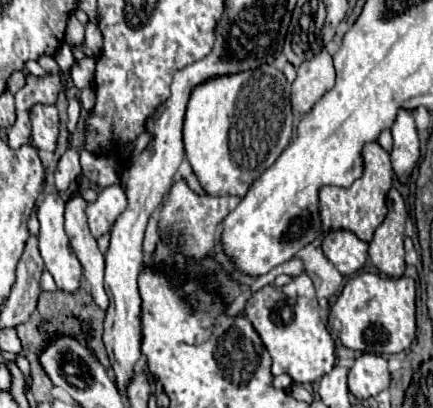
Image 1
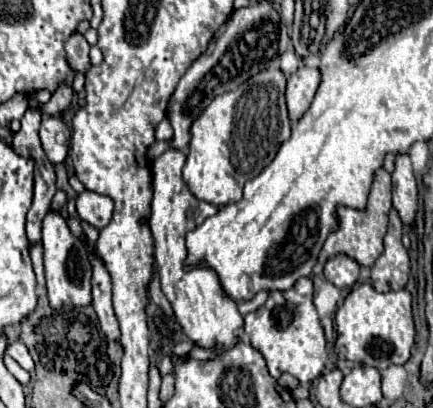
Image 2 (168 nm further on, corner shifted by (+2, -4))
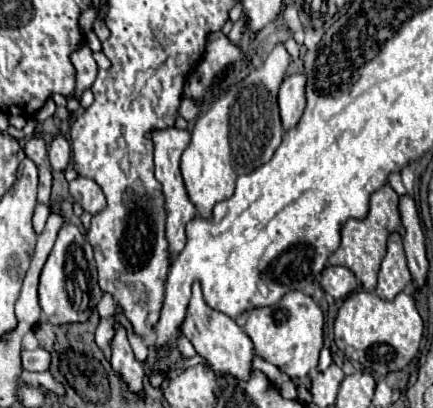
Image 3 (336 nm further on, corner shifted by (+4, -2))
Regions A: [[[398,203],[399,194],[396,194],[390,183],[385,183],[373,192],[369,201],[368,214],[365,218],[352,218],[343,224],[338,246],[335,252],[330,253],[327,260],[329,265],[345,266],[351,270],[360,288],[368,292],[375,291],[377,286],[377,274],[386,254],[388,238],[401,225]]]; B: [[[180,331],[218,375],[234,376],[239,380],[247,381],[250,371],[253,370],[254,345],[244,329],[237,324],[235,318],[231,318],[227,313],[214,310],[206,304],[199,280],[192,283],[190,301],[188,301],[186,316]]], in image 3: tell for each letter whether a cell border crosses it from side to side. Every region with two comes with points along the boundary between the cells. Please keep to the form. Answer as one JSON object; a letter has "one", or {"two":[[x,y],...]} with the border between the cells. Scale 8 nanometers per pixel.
{"A":"one","B":"one"}

